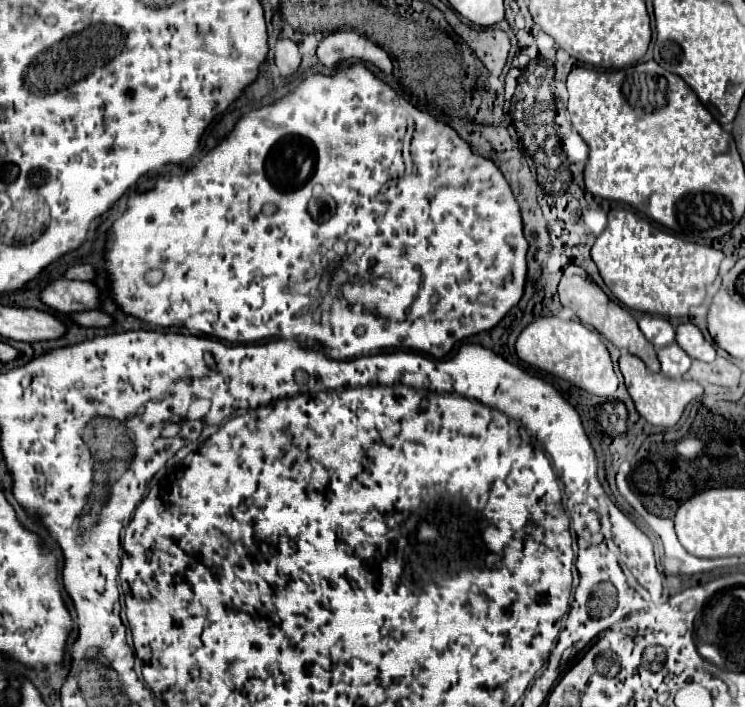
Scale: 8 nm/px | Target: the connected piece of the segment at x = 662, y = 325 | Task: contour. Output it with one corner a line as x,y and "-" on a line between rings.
644,315
638,323
640,323
640,331
644,333
644,337
648,337
648,341
656,349
670,345
674,341
674,327
666,319
654,317
654,315

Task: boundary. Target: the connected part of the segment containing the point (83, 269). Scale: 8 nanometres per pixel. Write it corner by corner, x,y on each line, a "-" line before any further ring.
76,265
76,267
70,267
66,271
66,277
68,279
82,279
82,281
92,281
96,277
96,269
94,265

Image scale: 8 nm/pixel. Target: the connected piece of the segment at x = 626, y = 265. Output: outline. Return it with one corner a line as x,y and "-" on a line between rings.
612,209
608,213
608,225
602,235
596,237
592,247
592,259
606,283
606,287
614,293
614,297
624,303
628,309
636,309
644,313
660,313
664,317
686,317
690,307
702,305
706,297
708,285
718,277
718,267
722,261
722,251
698,245
687,239
674,237
646,219
638,217
626,209

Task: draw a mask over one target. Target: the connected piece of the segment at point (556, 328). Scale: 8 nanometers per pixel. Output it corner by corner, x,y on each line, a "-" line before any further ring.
540,317
532,321
516,341
516,355
526,365
566,379
592,395
610,397
618,387
618,377
612,369
606,345
592,329
584,327
580,321
564,321
558,317

